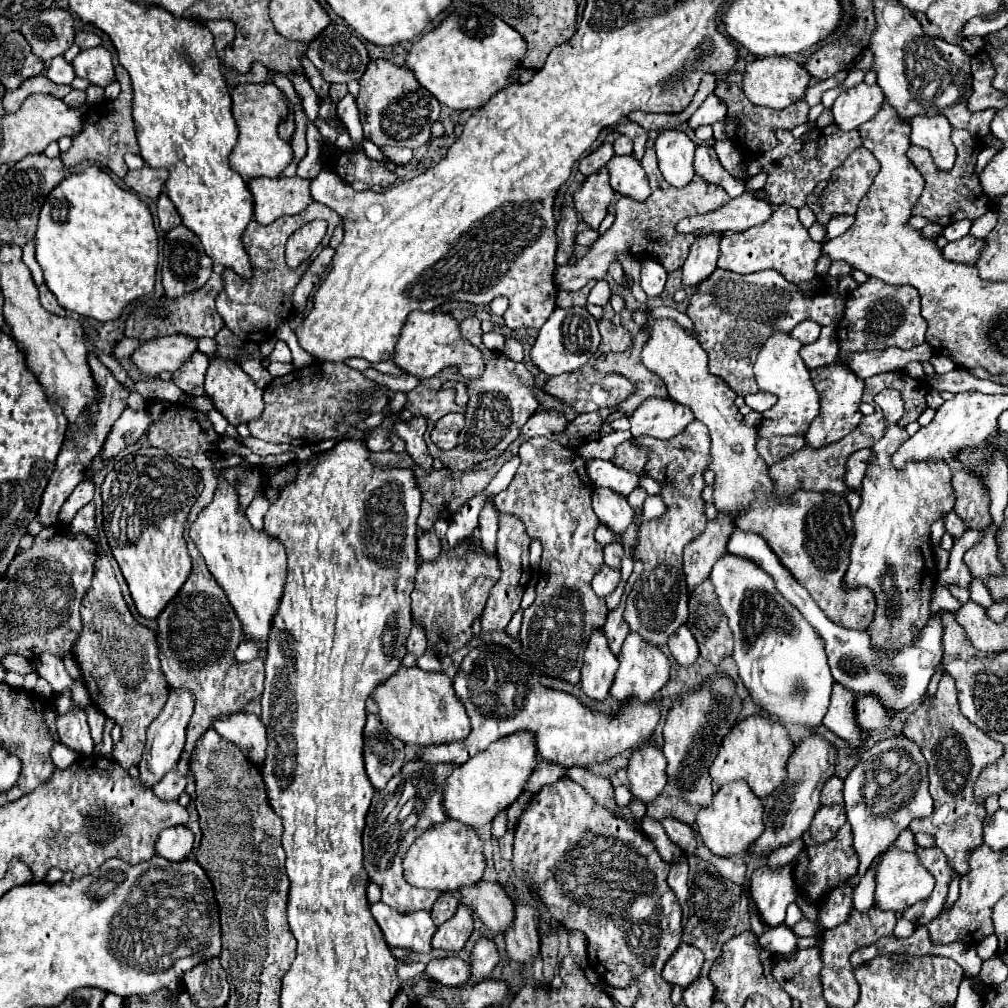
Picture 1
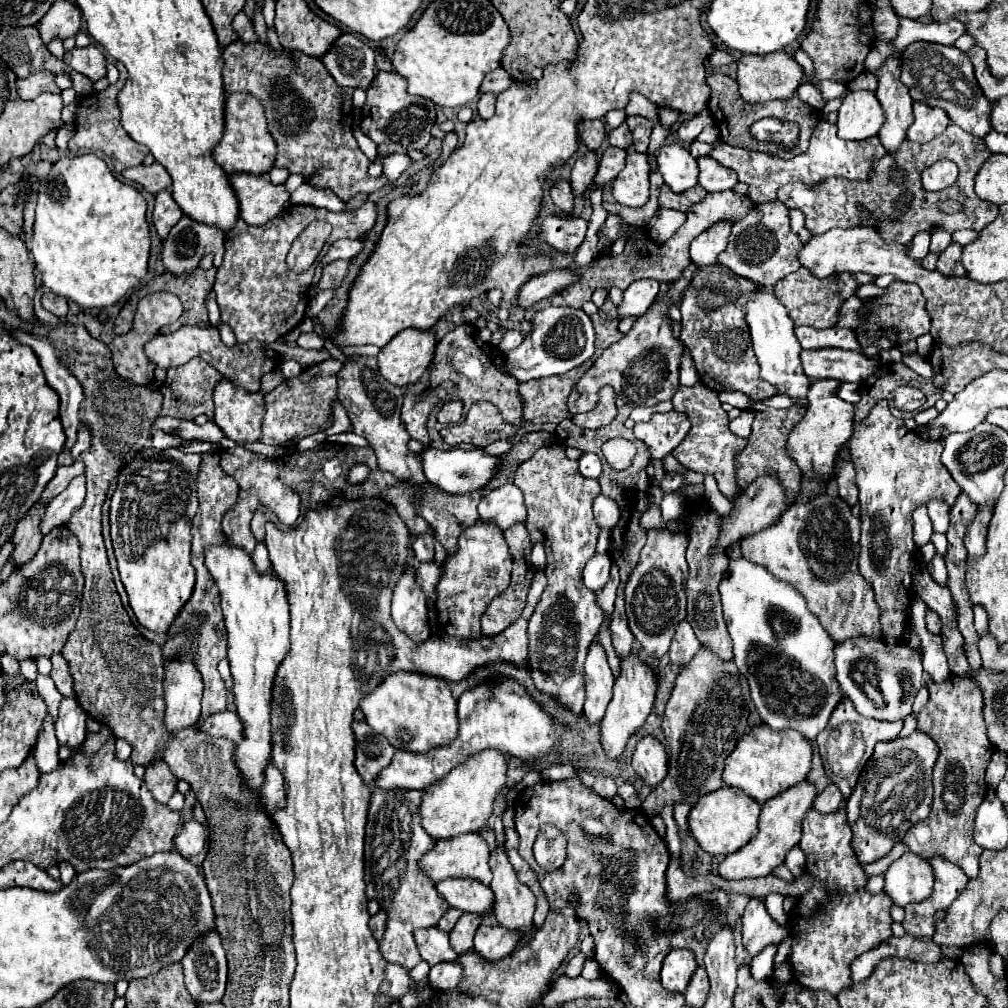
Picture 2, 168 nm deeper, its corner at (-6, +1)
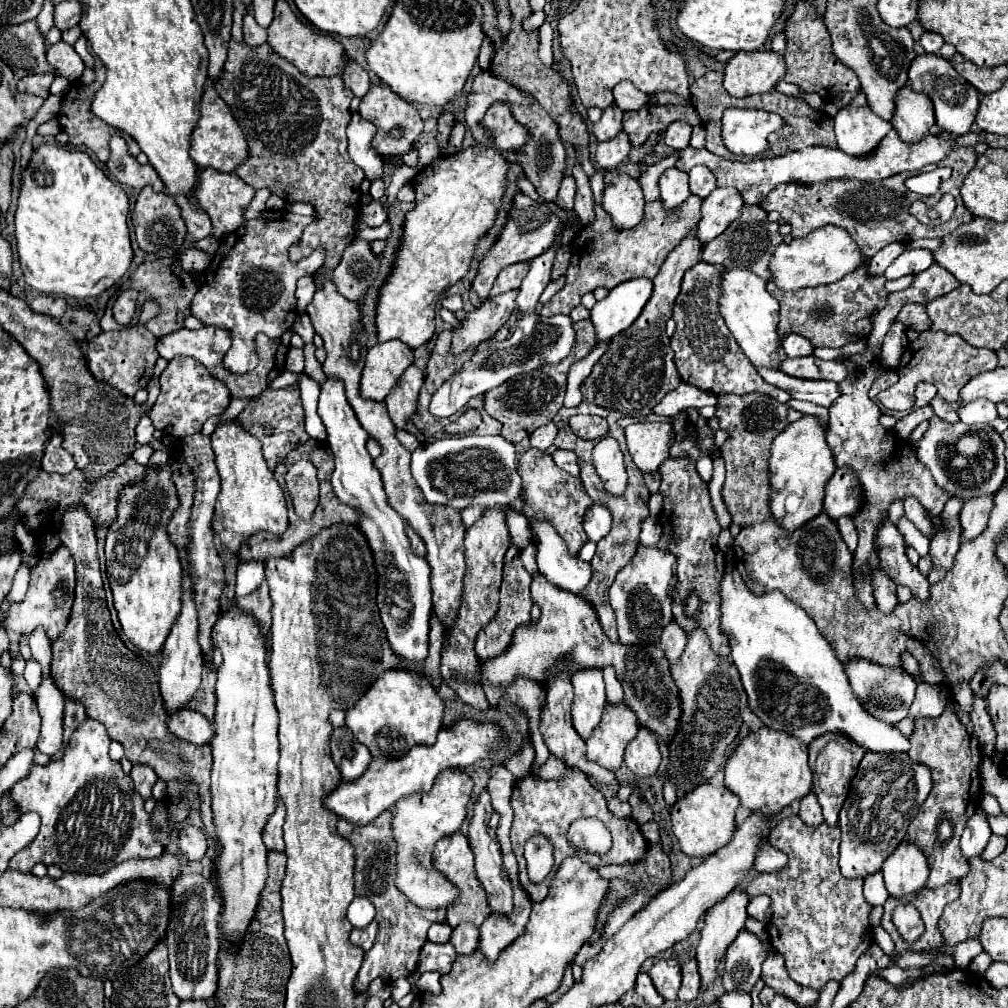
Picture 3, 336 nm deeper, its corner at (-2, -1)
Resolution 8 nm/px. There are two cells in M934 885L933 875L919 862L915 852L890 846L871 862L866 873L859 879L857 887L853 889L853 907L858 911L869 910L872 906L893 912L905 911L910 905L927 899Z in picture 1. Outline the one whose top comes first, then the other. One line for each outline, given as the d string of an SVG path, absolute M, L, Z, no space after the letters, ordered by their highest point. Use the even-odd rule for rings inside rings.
M892 846L882 854L875 881L874 906L893 912L905 911L910 905L927 899L935 885L933 875L919 862L915 852L902 851Z
M878 855L871 865L869 865L866 873L863 874L857 887L853 889L853 907L858 911L865 911L874 906L874 894L876 889L876 871L881 862L882 855Z

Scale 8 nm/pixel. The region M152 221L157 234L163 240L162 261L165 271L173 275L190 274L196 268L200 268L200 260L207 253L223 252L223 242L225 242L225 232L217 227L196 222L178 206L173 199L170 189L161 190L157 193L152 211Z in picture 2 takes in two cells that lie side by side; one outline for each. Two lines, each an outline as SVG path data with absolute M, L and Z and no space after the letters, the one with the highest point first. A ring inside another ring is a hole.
M170 189L157 193L152 214L154 228L163 241L184 215L183 210L173 199Z
M183 215L162 242L165 271L173 275L190 274L200 268L200 260L207 253L225 250L225 238L225 232L217 227Z

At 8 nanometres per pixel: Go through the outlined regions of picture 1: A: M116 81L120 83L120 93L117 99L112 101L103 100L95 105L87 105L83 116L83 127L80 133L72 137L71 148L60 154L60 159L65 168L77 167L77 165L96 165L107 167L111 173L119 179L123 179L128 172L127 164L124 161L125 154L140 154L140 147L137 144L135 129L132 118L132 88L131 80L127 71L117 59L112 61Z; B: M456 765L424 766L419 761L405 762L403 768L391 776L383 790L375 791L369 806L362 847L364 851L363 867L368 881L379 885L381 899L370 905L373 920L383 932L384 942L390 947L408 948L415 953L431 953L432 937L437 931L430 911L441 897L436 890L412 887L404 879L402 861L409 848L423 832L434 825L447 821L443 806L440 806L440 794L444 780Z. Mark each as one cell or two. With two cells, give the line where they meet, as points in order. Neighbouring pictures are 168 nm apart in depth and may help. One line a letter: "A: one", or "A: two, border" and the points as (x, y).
A: one
B: two, border (380, 900), (400, 913), (410, 913), (422, 909), (429, 912)

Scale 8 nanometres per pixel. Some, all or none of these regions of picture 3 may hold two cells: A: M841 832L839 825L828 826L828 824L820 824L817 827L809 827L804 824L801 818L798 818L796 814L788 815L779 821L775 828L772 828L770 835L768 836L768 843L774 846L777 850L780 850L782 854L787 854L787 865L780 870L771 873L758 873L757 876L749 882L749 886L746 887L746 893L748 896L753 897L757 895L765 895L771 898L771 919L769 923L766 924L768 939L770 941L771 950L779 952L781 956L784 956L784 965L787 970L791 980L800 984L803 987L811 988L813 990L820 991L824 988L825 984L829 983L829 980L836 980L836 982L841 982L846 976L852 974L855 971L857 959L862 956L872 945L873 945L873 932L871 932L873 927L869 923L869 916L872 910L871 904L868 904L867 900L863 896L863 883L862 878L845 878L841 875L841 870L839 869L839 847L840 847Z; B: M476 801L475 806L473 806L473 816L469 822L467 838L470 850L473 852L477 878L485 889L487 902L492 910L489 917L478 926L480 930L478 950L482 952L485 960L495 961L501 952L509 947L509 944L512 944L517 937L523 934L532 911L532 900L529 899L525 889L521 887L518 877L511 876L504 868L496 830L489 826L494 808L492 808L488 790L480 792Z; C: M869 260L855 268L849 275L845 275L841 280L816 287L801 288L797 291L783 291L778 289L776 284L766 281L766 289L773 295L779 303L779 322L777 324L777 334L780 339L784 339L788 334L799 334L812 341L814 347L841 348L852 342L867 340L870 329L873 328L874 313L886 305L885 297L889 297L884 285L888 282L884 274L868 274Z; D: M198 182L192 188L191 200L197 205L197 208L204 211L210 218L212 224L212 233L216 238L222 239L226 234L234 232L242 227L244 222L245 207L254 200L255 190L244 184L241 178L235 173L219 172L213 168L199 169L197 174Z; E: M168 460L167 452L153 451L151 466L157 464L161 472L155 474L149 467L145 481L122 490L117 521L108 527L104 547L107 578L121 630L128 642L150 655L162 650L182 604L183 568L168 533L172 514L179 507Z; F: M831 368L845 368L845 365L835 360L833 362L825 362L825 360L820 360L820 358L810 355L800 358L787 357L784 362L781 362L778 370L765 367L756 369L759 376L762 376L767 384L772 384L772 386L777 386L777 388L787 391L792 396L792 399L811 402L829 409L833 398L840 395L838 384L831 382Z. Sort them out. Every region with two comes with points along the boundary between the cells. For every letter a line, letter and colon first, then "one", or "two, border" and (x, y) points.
A: one
B: two, border (511, 876), (509, 882), (512, 890), (512, 909), (508, 914), (492, 911)
C: one
D: one
E: one
F: two, border (778, 370), (795, 377), (828, 379), (830, 381)

